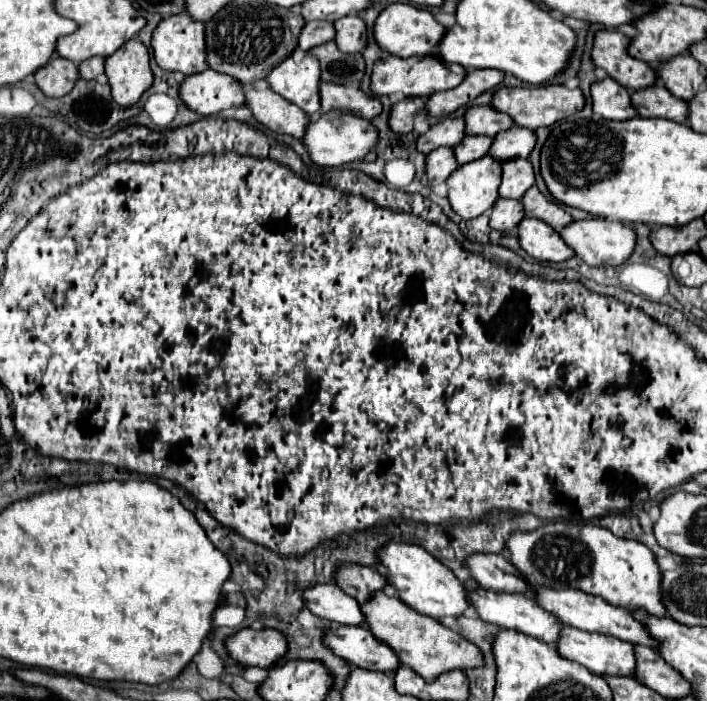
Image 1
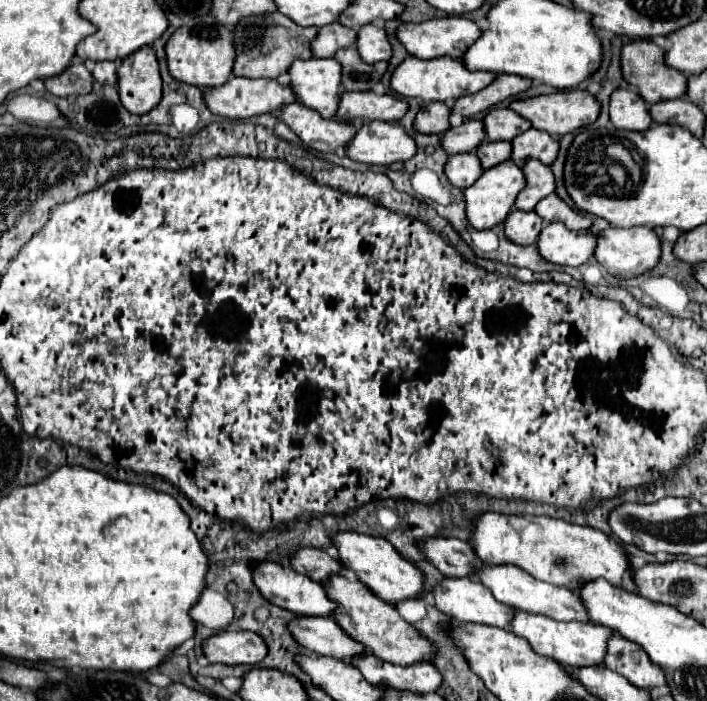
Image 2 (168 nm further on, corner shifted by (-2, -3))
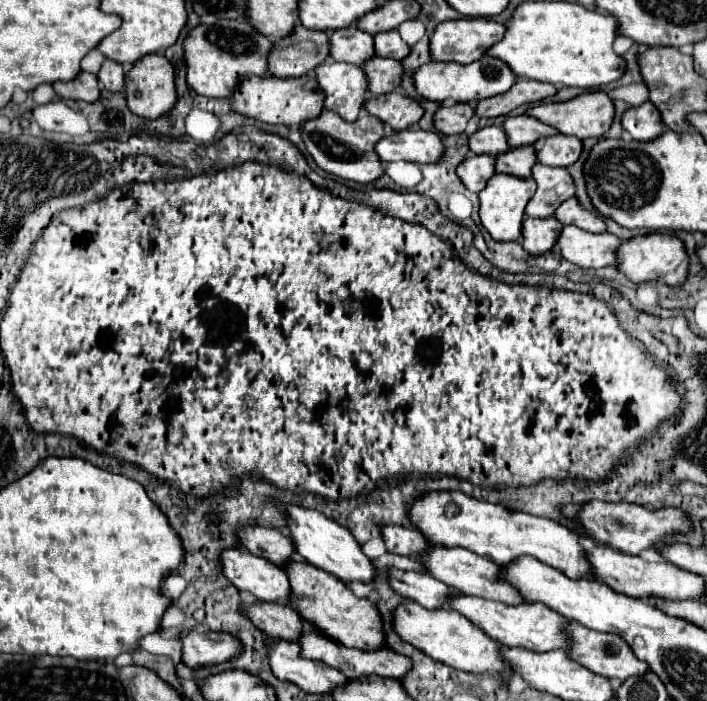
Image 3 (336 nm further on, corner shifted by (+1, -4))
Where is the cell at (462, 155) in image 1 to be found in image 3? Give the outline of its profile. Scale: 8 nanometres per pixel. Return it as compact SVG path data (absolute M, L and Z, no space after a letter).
M533 145L517 147L505 155L497 155L497 173L507 173L507 175L529 179L535 163L537 163L537 155L533 151Z

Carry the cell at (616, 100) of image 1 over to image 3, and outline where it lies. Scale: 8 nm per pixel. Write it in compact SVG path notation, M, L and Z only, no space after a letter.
M649 101L625 111L623 127L635 137L635 141L653 141L665 131L661 113Z

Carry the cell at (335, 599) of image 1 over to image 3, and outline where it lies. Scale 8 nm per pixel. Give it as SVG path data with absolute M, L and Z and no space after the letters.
M229 547L219 555L225 579L229 579L239 591L249 591L259 601L289 599L289 581L279 565L267 559L249 555L249 551Z

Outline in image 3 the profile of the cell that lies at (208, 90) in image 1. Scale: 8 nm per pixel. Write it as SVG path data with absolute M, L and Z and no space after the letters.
M303 75L297 79L277 79L277 77L247 77L237 87L233 95L233 109L245 117L273 123L273 125L301 125L315 119L323 111L325 95L317 87L313 75Z

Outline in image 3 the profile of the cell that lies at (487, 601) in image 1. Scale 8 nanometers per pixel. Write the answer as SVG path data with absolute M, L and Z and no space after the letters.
M389 569L387 581L391 589L399 593L403 599L415 601L425 609L439 609L445 605L445 597L455 595L453 589L449 589L445 583L433 579L427 573Z

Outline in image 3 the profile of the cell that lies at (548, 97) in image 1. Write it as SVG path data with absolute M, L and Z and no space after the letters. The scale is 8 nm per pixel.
M595 91L595 93L583 93L571 101L565 103L541 103L529 109L529 115L537 117L539 121L559 129L563 135L573 135L579 139L589 139L589 137L603 137L613 123L615 117L615 105L609 99L605 91Z

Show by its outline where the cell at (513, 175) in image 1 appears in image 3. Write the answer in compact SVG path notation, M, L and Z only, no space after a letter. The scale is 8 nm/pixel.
M537 163L533 167L533 179L537 181L537 193L531 197L525 209L529 217L551 217L565 199L575 195L573 177L563 167Z

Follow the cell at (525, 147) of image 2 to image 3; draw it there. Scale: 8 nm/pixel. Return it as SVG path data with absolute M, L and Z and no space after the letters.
M555 135L555 137L547 137L547 139L539 139L535 143L535 151L537 151L537 159L543 165L569 167L581 157L583 143L577 137Z

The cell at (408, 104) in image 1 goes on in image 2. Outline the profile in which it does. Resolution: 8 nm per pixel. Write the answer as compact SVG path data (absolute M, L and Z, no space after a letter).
M444 102L422 104L414 118L414 130L422 134L442 134L444 130L450 128L448 114L450 108Z

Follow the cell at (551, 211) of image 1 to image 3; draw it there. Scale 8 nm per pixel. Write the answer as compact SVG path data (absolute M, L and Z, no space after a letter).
M577 197L567 199L565 203L559 205L559 209L555 211L555 217L563 223L563 225L577 225L585 231L593 231L593 233L605 233L607 225L605 219L599 213L587 211L579 205Z

